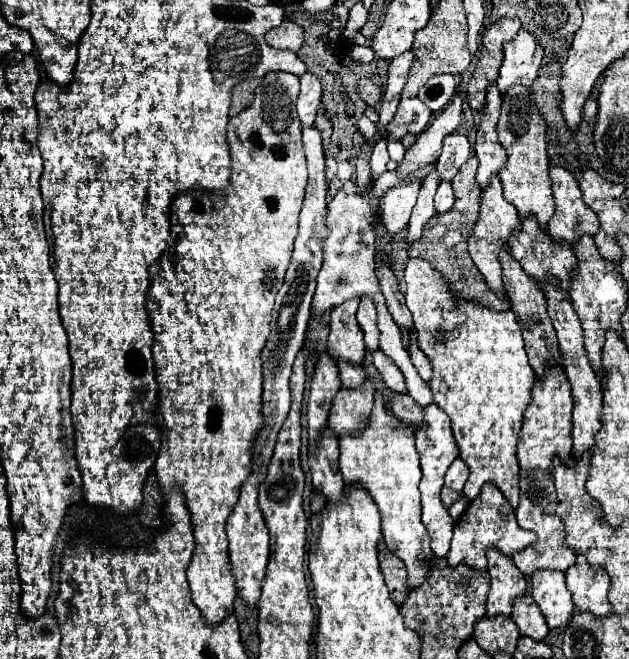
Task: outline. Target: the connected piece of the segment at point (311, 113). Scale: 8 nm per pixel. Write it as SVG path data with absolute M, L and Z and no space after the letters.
M306 72L304 76L300 76L300 84L302 84L302 90L300 90L300 98L298 98L298 116L302 120L302 126L312 126L314 124L314 118L320 110L320 98L322 98L322 84L320 80Z

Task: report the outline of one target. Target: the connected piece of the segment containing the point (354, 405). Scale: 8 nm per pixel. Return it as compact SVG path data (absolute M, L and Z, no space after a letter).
M364 380L358 388L340 388L336 398L332 400L328 426L340 434L360 432L372 412L374 400L374 384L372 380Z

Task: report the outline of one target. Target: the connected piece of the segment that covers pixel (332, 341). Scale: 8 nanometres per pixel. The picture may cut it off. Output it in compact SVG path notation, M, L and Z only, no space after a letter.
M359 298L342 302L332 308L330 314L330 336L328 336L328 354L336 358L344 358L360 364L366 354L362 330L356 322L356 310Z

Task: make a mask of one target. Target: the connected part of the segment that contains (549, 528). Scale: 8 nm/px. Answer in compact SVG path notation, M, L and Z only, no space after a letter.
M520 470L518 474L520 478L520 504L516 508L516 520L522 528L536 532L538 540L534 544L530 544L528 548L524 548L522 552L516 552L512 556L516 568L530 576L534 570L568 570L574 560L576 560L576 552L564 542L566 540L566 532L564 532L564 522L560 520L560 516L556 514L556 490L554 490L554 480L550 472L524 472Z

